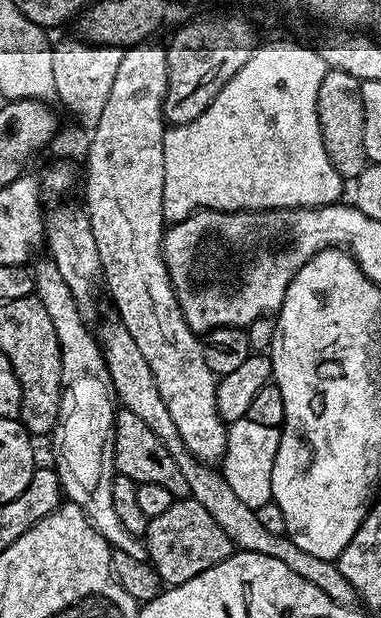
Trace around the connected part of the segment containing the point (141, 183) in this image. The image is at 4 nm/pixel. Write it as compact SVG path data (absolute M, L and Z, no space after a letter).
M157 41L139 43L135 47L130 47L124 52L119 71L115 76L114 85L107 96L107 103L103 108L103 115L99 118L96 128L91 131L90 149L85 167L85 203L83 210L89 215L91 221L91 233L95 233L95 245L99 249L99 261L101 262L101 273L103 276L104 290L109 290L109 295L113 298L113 303L117 306L115 311L116 318L120 319L123 325L127 325L127 333L135 337L135 345L139 345L139 350L143 352L143 358L147 365L151 365L151 373L155 377L155 385L159 385L159 393L165 399L167 410L171 413L171 419L179 428L179 437L183 437L183 445L201 463L217 465L222 462L227 449L228 433L227 424L219 413L217 404L217 381L218 376L211 373L207 365L207 357L203 357L201 348L202 340L198 332L192 331L179 309L179 301L175 289L169 280L169 270L165 264L165 233L167 230L167 220L163 213L163 181L165 180L165 166L163 165L163 137L167 130L167 120L165 118L165 94L167 93L167 50L161 47Z

